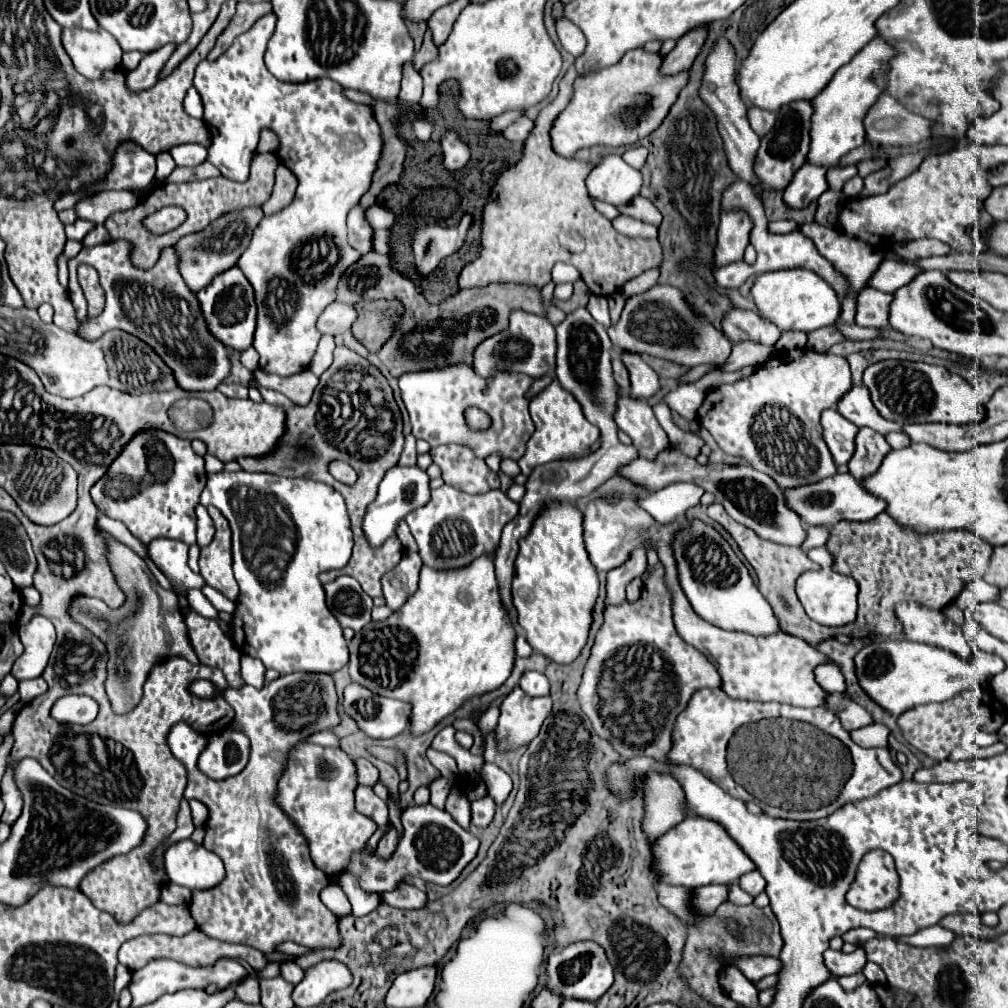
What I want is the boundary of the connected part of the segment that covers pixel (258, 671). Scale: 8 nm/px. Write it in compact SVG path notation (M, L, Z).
M241 654L241 676L245 684L261 688L263 686L263 676L265 676L265 666L261 660L251 658L247 654Z

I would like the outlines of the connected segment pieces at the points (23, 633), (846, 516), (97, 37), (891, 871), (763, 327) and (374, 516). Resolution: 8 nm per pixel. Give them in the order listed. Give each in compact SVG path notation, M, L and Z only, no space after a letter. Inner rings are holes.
M35 616L29 624L19 628L19 636L23 644L23 654L15 660L11 674L17 680L39 678L55 646L55 628L47 618Z
M835 474L821 480L819 484L809 484L793 490L785 490L787 504L803 518L807 526L833 526L841 520L871 520L873 516L885 512L885 500L869 494L851 474Z
M63 30L61 40L75 70L89 80L97 80L105 70L121 64L123 50L105 30Z
M887 852L867 854L857 870L857 878L847 892L847 902L863 912L891 908L899 898L899 874Z
M733 308L725 320L723 320L725 336L731 344L737 344L741 340L753 340L765 346L773 346L781 338L781 330L775 328L775 324L759 318L755 312Z
M393 466L379 484L377 500L367 508L363 530L371 546L381 546L389 536L395 536L395 528L411 510L425 506L429 500L429 476L419 466Z

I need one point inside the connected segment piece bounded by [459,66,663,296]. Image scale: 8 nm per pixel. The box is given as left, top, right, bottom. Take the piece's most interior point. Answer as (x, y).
(539, 213)

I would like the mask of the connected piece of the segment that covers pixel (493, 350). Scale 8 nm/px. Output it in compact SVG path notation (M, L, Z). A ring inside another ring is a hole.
M515 310L511 314L509 330L497 336L491 336L477 346L475 370L481 376L491 376L493 368L499 368L499 370L509 370L509 372L523 372L531 378L541 378L549 372L551 374L555 372L555 352L557 352L557 342L555 342L553 324L543 316Z

